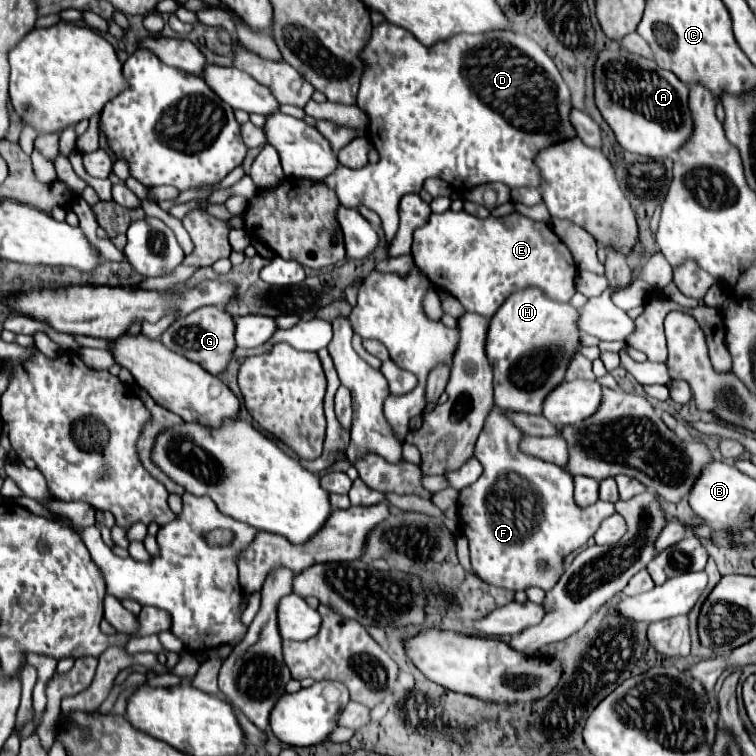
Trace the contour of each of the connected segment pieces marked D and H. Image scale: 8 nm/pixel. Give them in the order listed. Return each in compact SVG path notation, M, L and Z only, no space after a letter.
M387 21L379 23L375 29L373 29L373 35L371 35L371 41L367 43L367 49L363 49L363 61L367 61L367 73L363 73L363 81L361 81L361 87L359 87L359 95L357 95L357 107L363 109L369 117L369 127L367 127L367 139L375 145L375 149L379 151L379 161L373 165L373 163L367 163L365 167L361 169L349 169L349 167L339 167L337 173L333 173L331 177L327 177L325 181L329 185L333 185L341 205L345 207L369 207L373 209L381 221L383 221L383 231L387 235L387 241L393 239L395 231L397 231L397 225L399 225L399 217L397 217L397 205L399 205L399 199L407 193L419 193L425 179L429 177L437 177L437 179L443 179L447 181L455 191L467 191L467 189L473 189L477 185L483 185L483 183L493 183L493 181L499 181L499 183L505 183L509 189L519 189L519 187L541 187L541 171L539 167L535 165L535 157L539 155L539 151L555 145L555 143L561 143L561 141L567 141L567 139L573 139L577 133L575 133L575 127L571 123L571 91L567 87L567 83L563 81L559 69L555 67L553 59L533 41L529 39L527 35L521 35L521 33L483 33L483 35L465 35L461 33L461 37L453 37L451 41L441 41L439 45L433 45L433 47L425 47L421 45L421 41L409 33L407 29L401 29L397 25L391 25Z
M525 287L513 293L499 311L491 317L487 333L487 357L493 365L493 387L495 387L495 405L527 415L541 415L545 397L563 383L567 365L581 347L581 331L577 327L579 309L569 303L559 303L549 299L537 287Z

